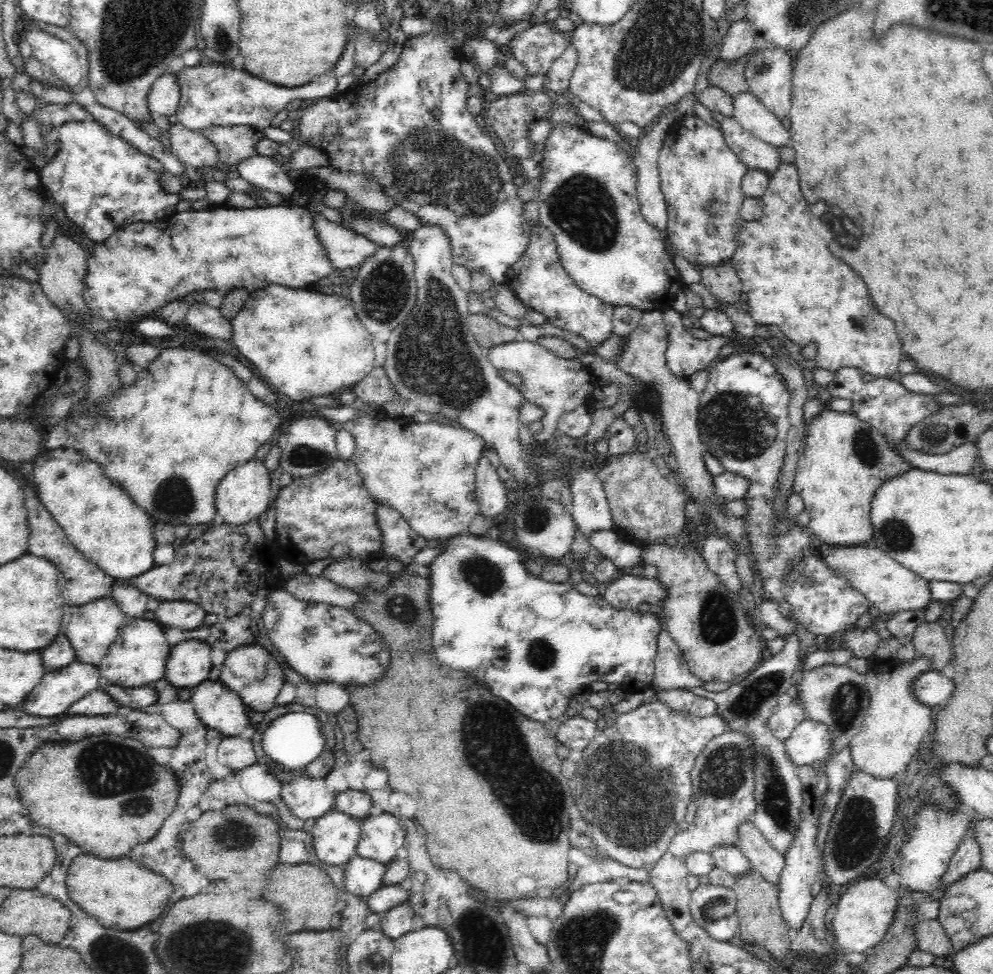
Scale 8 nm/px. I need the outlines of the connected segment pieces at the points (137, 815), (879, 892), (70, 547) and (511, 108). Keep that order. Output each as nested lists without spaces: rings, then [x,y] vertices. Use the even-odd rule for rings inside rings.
[[[106,735],[67,742],[64,746],[58,744],[58,741],[38,746],[16,773],[13,785],[17,788],[21,803],[28,810],[29,818],[35,825],[52,828],[54,832],[66,836],[78,846],[84,846],[88,853],[101,859],[121,857],[132,846],[148,842],[175,809],[179,786],[174,771],[167,765],[155,763],[148,754],[148,748],[132,738]],[[140,800],[144,806],[132,804]]]
[[[863,878],[858,883],[848,887],[835,904],[836,912],[831,922],[831,938],[838,943],[842,953],[869,952],[884,938],[889,926],[893,922],[895,912],[898,908],[898,889],[889,888],[881,879]]]
[[[24,484],[24,498],[28,508],[28,524],[30,524],[30,544],[28,552],[32,556],[48,559],[63,574],[68,581],[66,592],[68,592],[68,604],[82,606],[88,602],[94,602],[111,594],[115,582],[103,570],[100,570],[90,559],[87,559],[69,540],[66,533],[55,521],[53,516],[44,510],[44,506],[38,502],[36,492],[30,484]]]
[[[526,91],[518,94],[509,94],[499,96],[494,99],[488,112],[485,115],[486,121],[492,127],[492,131],[496,133],[498,140],[504,144],[505,151],[509,157],[528,157],[531,153],[531,144],[528,140],[528,128],[534,120],[546,119],[548,108],[555,101],[556,97],[547,91]]]

